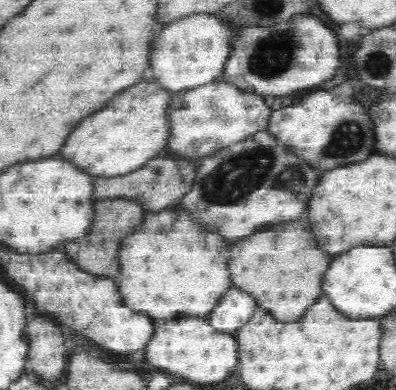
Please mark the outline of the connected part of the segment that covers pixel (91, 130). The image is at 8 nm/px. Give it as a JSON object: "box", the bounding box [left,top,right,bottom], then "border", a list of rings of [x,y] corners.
{"box":[60,80,169,177],"border":[[[145,80],[112,97],[104,109],[82,119],[66,137],[60,157],[86,175],[116,177],[138,169],[145,161],[163,154],[167,121],[165,110],[169,96],[156,84]]]}

